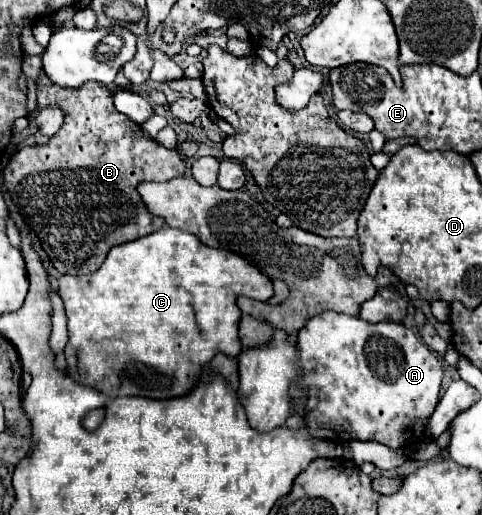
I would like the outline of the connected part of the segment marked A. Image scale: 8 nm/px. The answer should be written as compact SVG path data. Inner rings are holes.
M323 310L299 330L297 346L301 356L301 379L291 385L289 395L293 403L298 403L305 393L308 395L303 406L293 407L292 415L285 423L288 428L296 430L307 426L311 436L323 440L327 438L337 444L351 440L375 440L387 444L389 448L401 448L411 440L423 438L427 420L437 406L443 366L441 360L419 342L413 330L401 322L371 324L357 316Z

